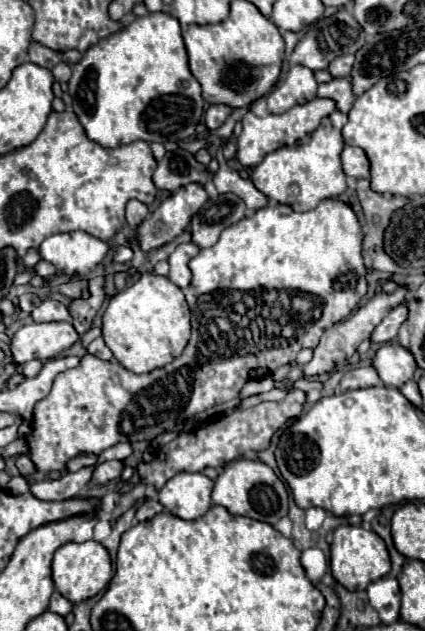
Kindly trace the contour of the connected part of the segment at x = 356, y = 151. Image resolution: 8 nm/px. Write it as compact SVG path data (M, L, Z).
M347 145L341 153L341 161L345 175L355 179L369 179L369 159L363 149Z

